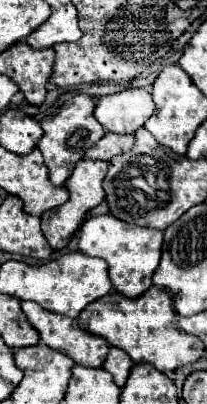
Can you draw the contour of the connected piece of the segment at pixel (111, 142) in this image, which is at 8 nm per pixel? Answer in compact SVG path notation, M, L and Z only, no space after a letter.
M106 133L98 143L94 143L88 151L88 159L102 159L110 161L116 155L128 153L134 145L134 135L118 135L118 133Z

